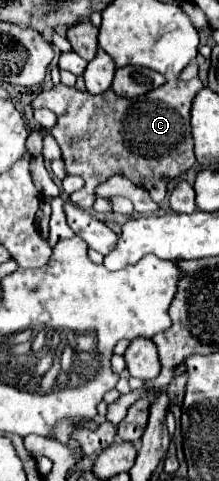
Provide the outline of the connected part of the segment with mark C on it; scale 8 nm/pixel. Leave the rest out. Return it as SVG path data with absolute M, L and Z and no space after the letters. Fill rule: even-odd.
M197 77L191 81L169 79L159 89L135 99L117 97L111 89L103 95L89 95L63 83L41 91L31 105L47 107L57 115L57 123L49 129L49 135L53 135L61 147L67 175L79 175L85 181L85 187L73 193L71 201L81 209L91 209L95 187L107 177L121 173L147 189L153 201L161 203L167 193L163 175L175 179L195 163L189 111L201 87L203 83Z

